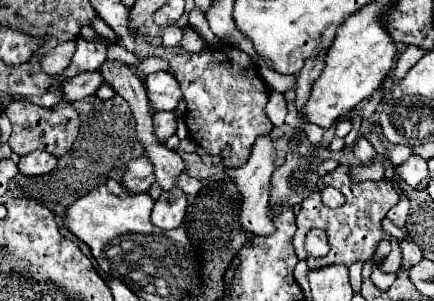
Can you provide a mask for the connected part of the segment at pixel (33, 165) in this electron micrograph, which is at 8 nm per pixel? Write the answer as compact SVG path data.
M33 151L33 153L25 155L25 157L21 157L17 167L19 167L21 175L39 177L39 175L45 175L45 173L49 173L49 171L53 171L57 167L57 157L53 157L51 153Z

